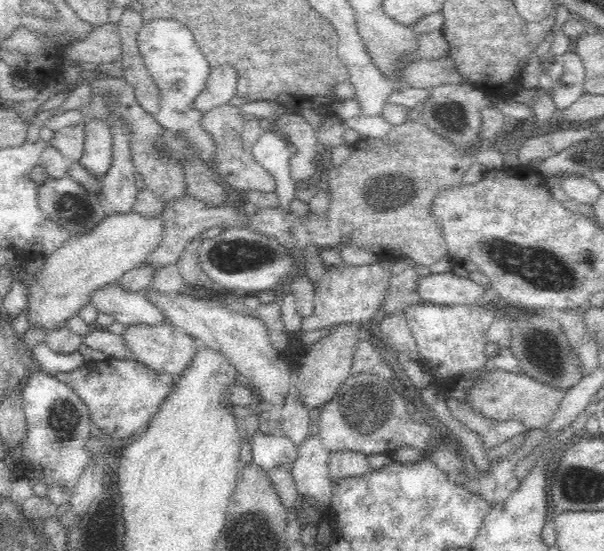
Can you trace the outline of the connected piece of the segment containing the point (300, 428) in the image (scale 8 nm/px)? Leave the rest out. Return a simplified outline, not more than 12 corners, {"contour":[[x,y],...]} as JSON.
{"contour":[[288,396],[278,434],[296,448],[310,434],[308,410]]}

